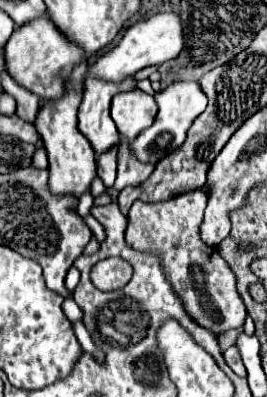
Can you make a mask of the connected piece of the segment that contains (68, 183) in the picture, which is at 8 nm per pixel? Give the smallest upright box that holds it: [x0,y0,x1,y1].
[34,63,96,199]

